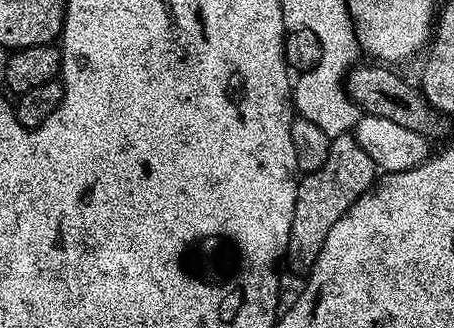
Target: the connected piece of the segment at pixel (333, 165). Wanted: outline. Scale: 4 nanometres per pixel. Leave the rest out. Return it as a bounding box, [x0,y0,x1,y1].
[289,134,377,273]

